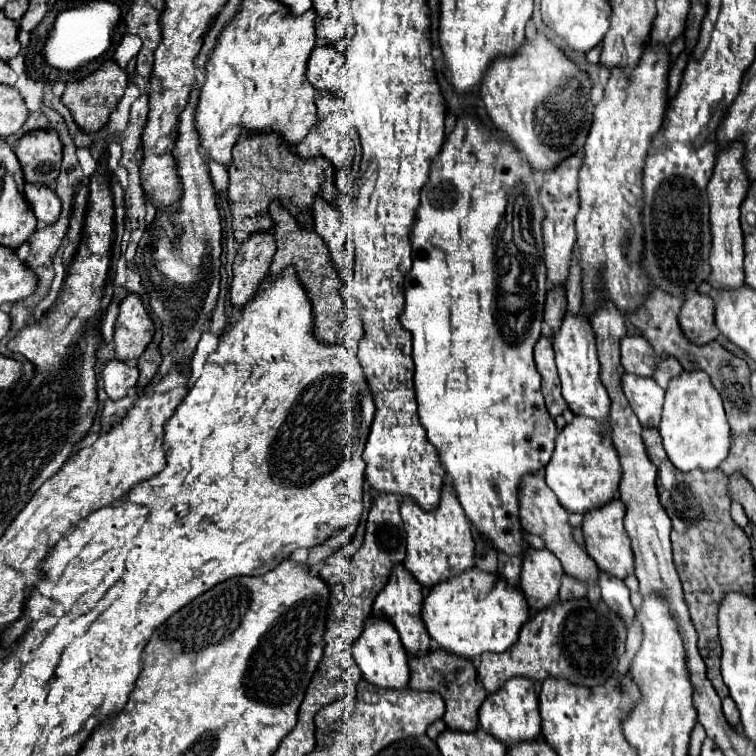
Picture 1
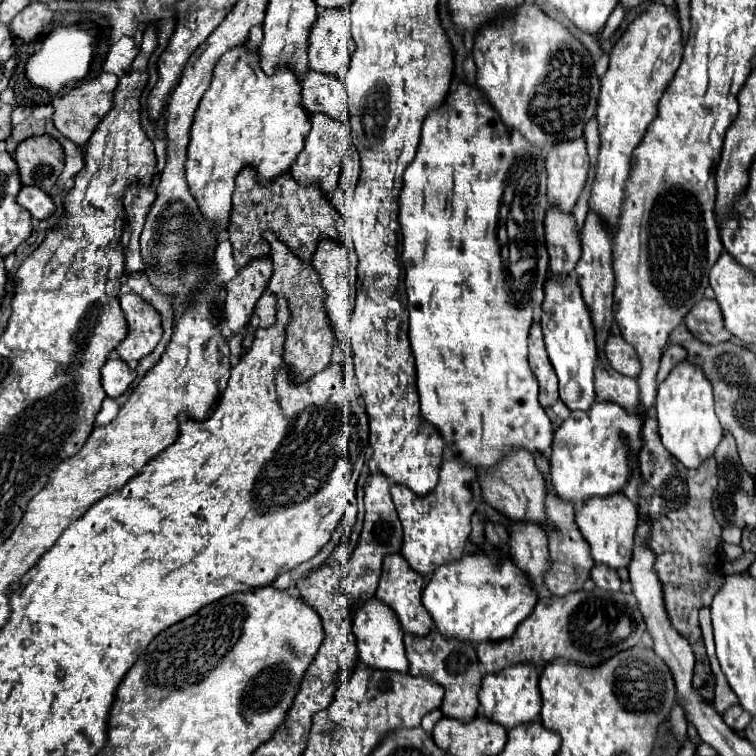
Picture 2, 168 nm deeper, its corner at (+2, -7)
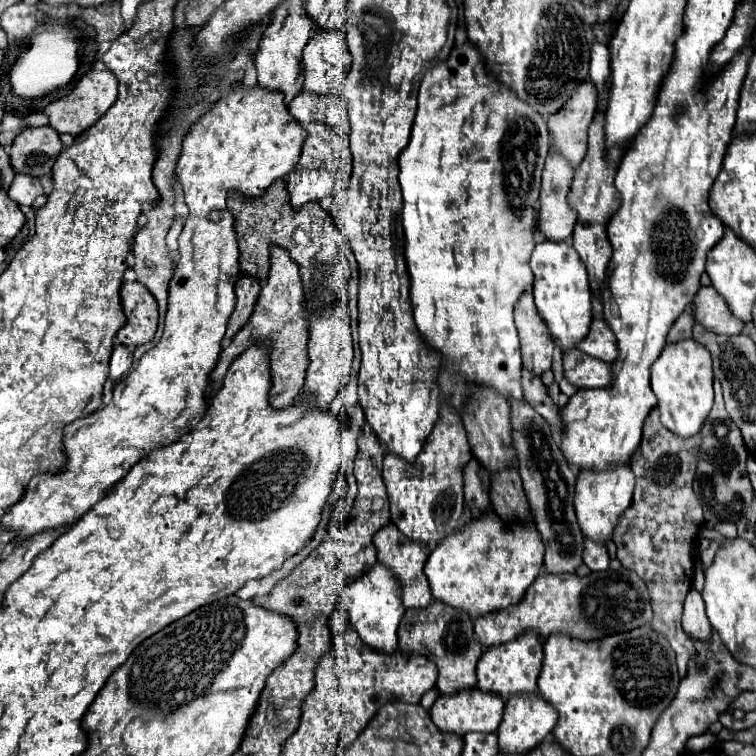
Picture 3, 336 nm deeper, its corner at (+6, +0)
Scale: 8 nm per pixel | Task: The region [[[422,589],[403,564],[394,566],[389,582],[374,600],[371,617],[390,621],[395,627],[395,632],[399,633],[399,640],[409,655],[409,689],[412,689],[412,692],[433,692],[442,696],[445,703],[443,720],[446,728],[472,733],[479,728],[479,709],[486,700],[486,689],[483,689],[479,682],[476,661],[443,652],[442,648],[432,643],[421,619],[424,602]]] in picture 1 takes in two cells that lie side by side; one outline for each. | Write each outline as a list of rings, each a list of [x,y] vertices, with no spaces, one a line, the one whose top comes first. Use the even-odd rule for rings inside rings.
[[[403,564],[396,565],[392,574],[390,574],[386,587],[376,596],[371,613],[371,617],[390,621],[394,625],[395,632],[399,633],[399,640],[401,640],[404,650],[411,657],[426,656],[433,644],[421,619],[424,602],[422,589],[419,583],[413,579],[411,573],[407,572]]]
[[[432,644],[423,657],[409,656],[410,682],[412,692],[433,692],[442,696],[445,703],[444,722],[446,728],[458,732],[472,733],[479,728],[479,709],[486,700],[487,692],[479,682],[476,661],[465,660],[461,656],[443,652]]]

